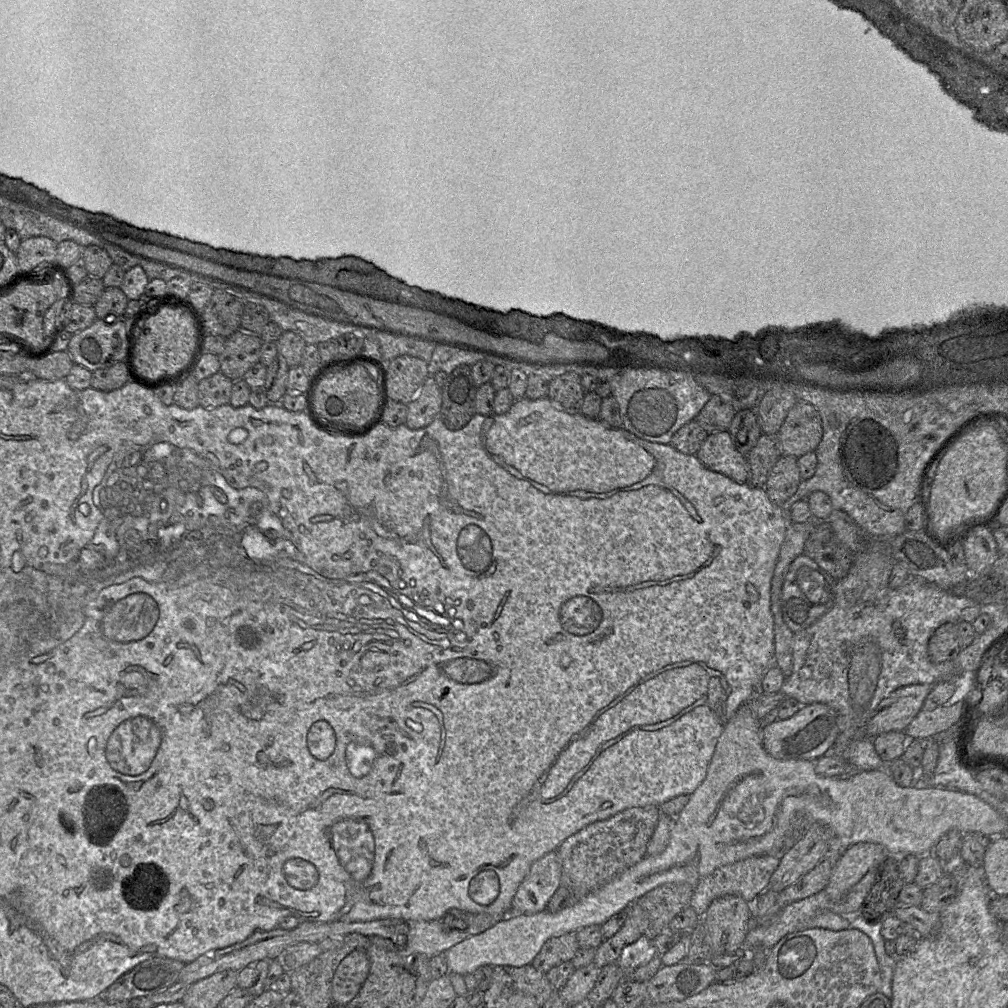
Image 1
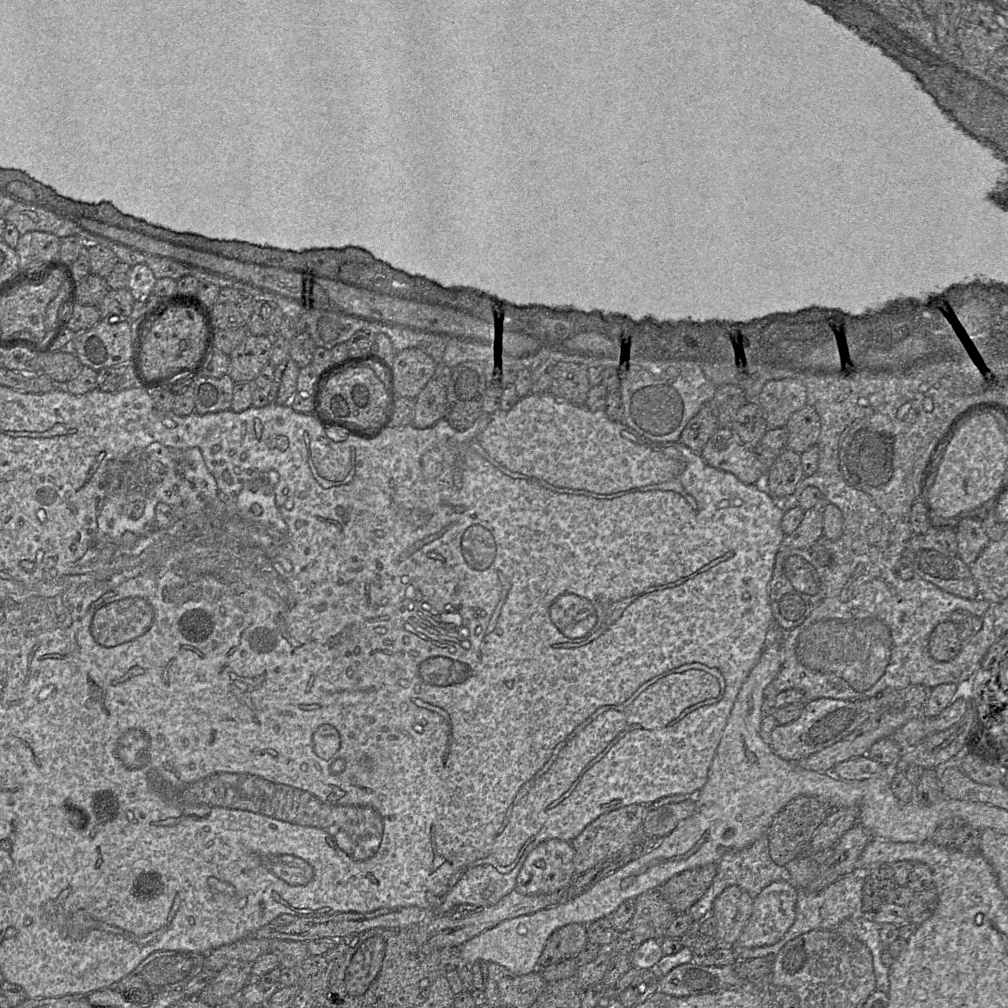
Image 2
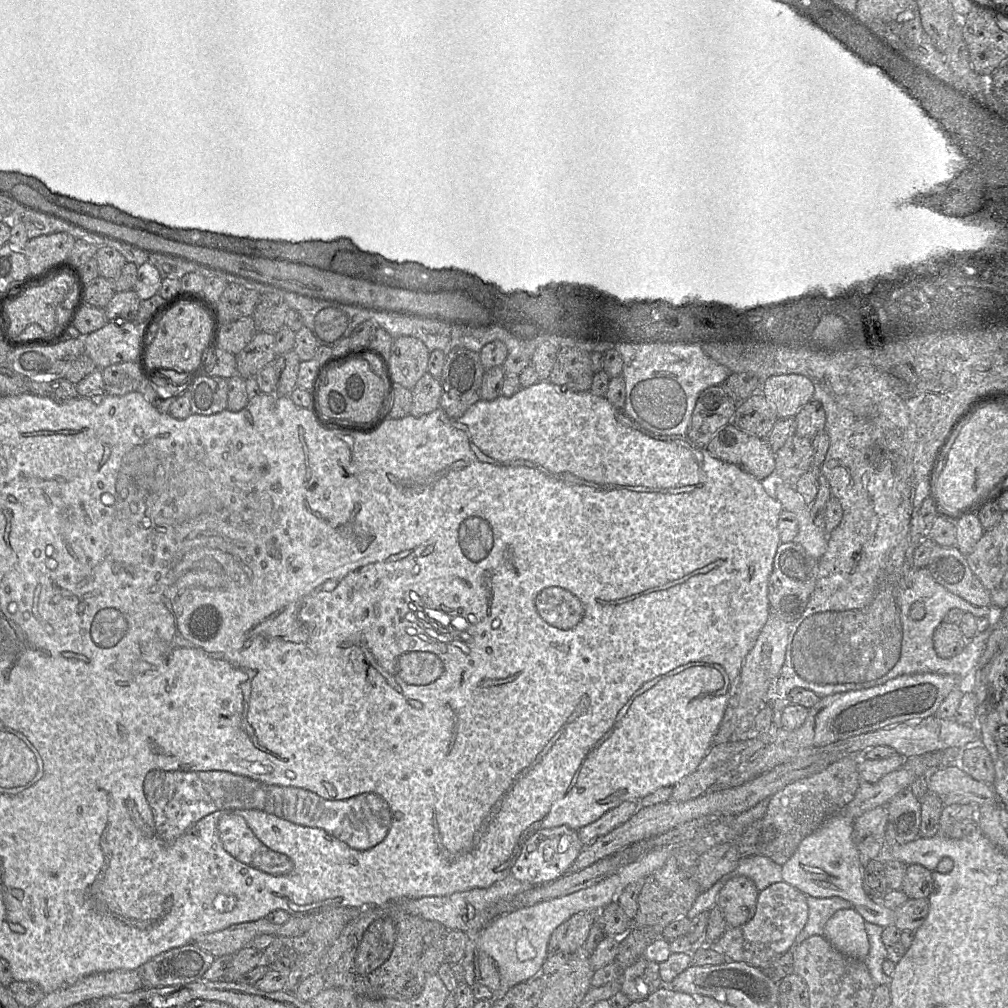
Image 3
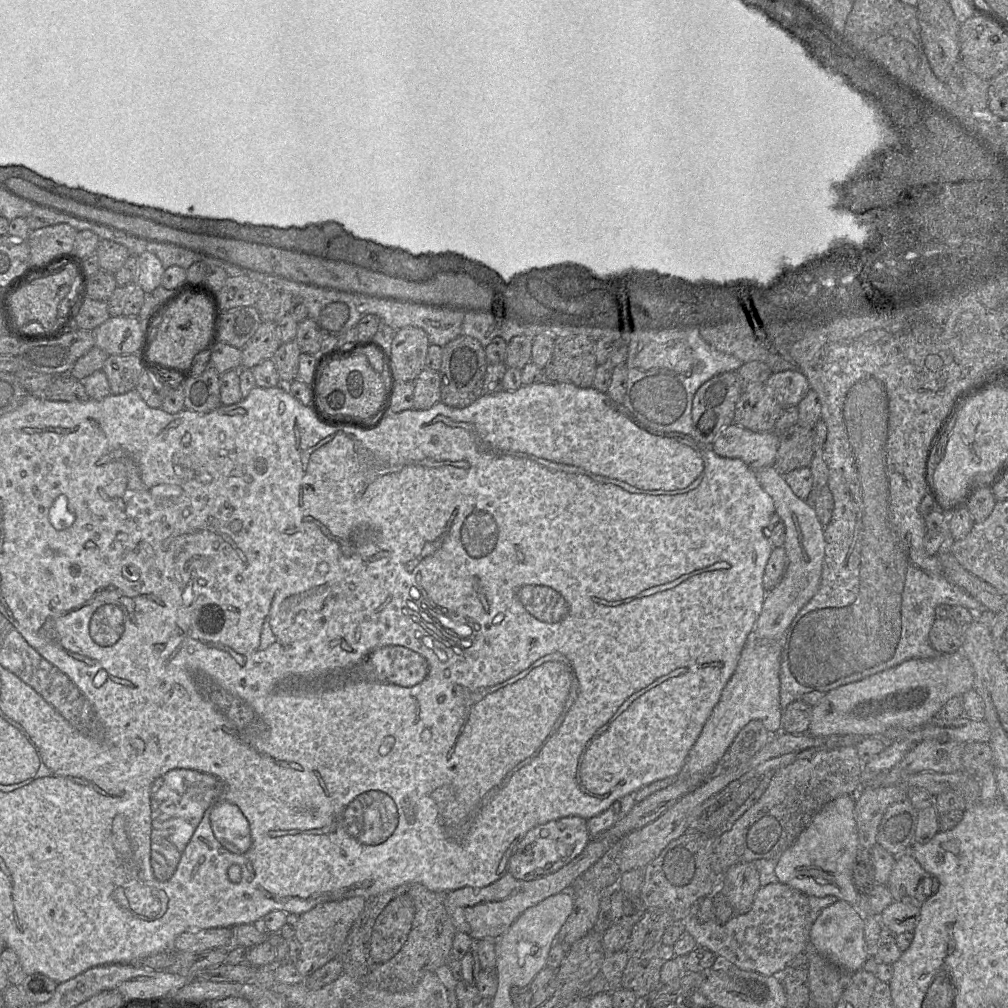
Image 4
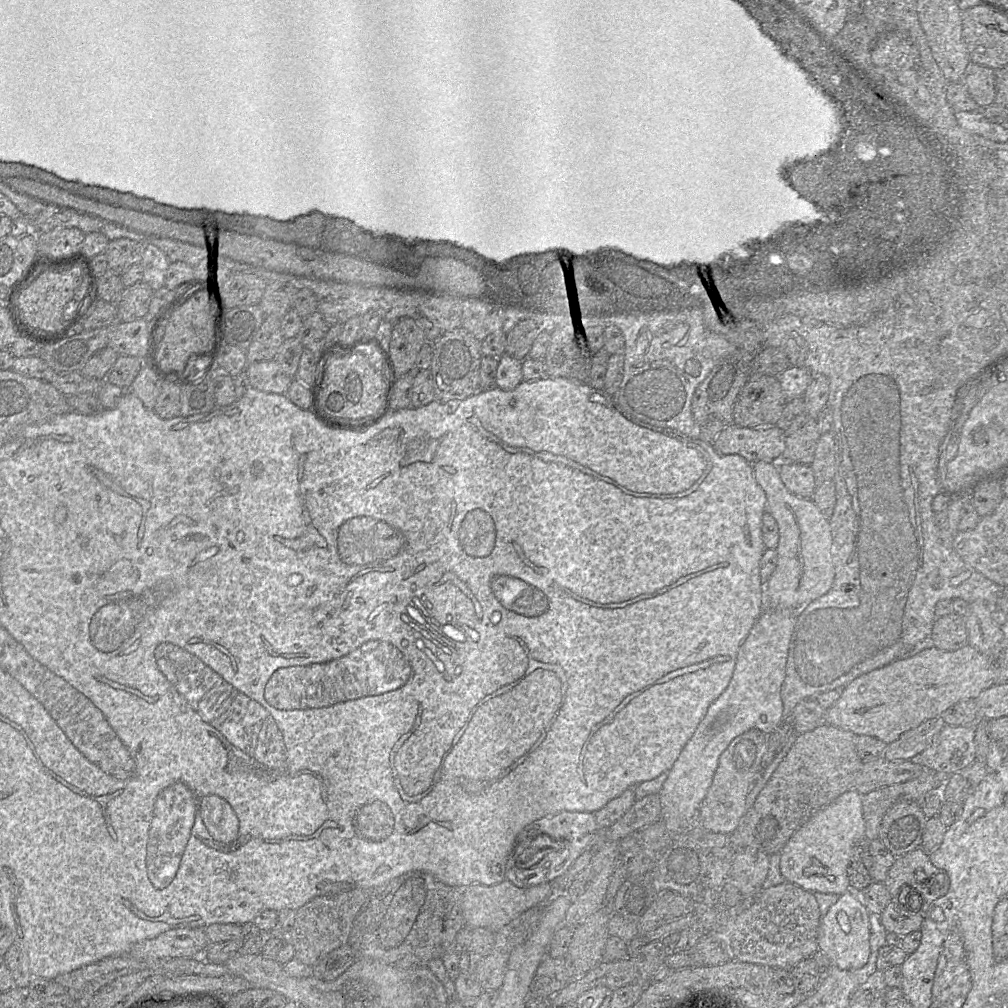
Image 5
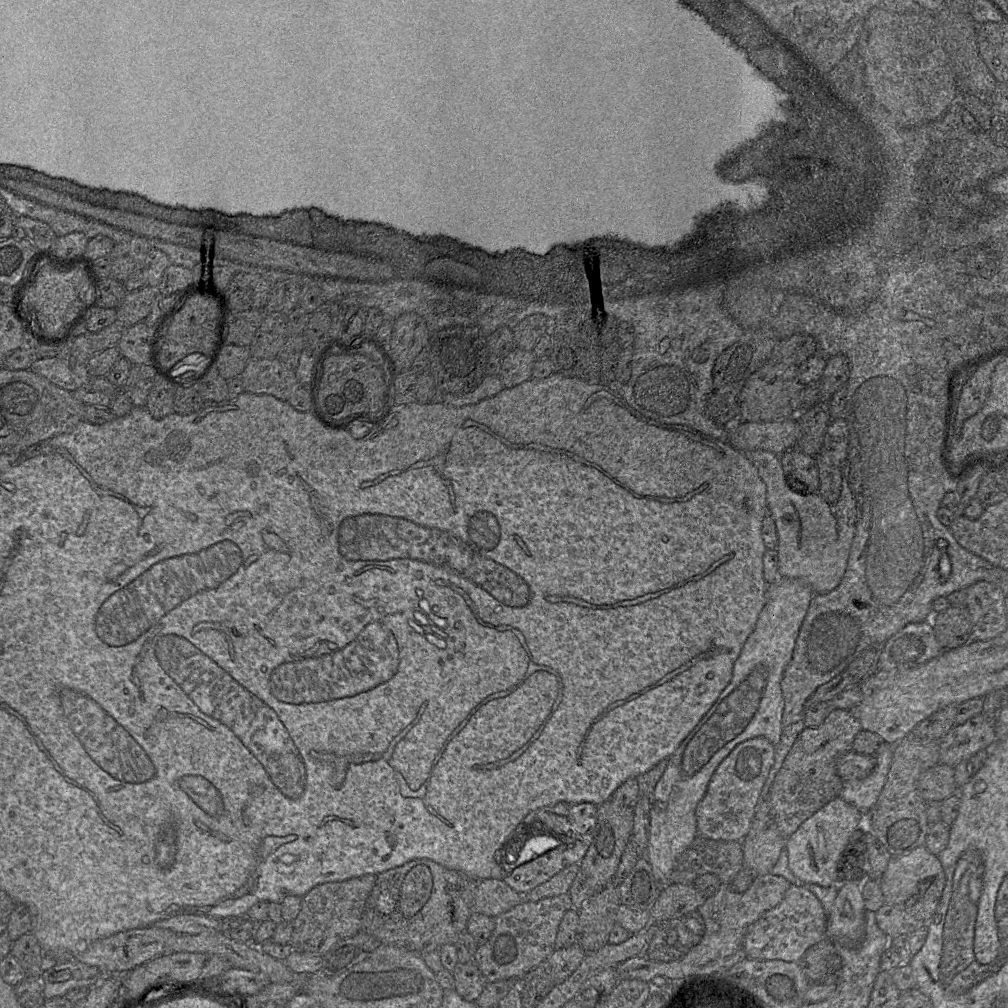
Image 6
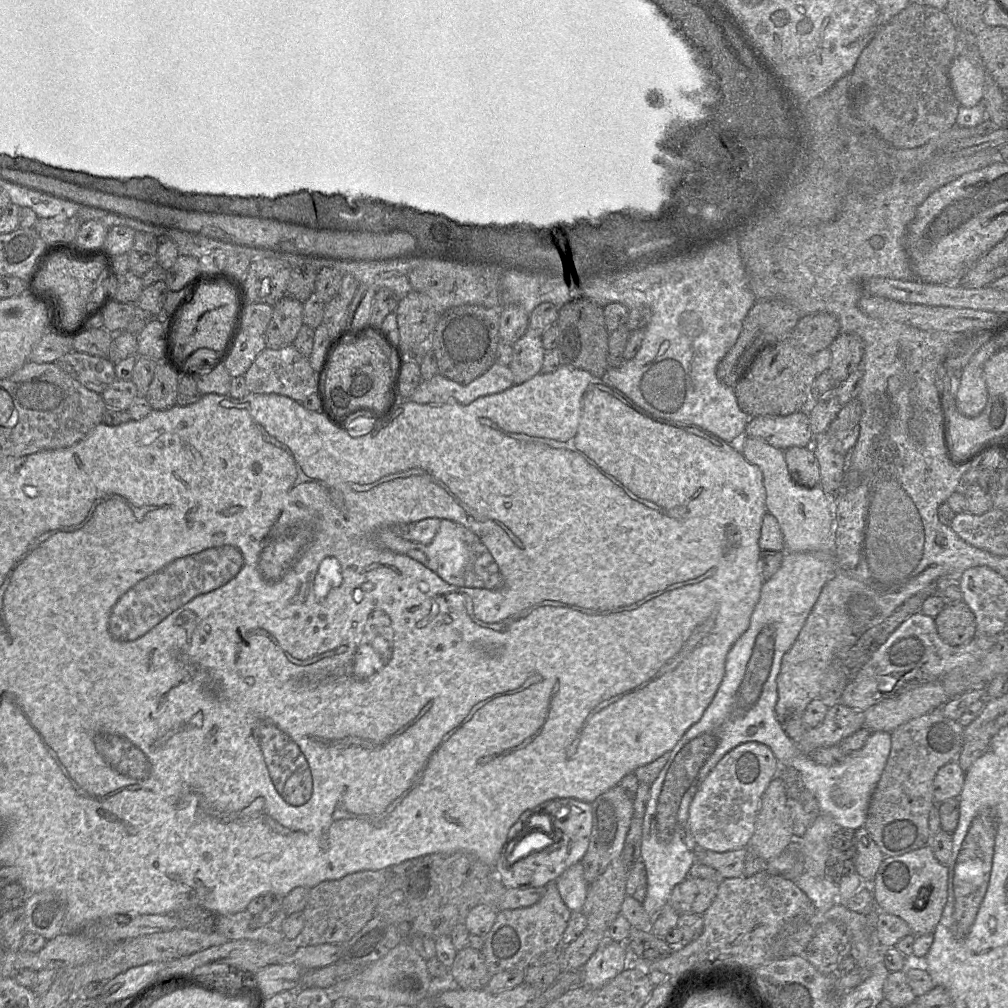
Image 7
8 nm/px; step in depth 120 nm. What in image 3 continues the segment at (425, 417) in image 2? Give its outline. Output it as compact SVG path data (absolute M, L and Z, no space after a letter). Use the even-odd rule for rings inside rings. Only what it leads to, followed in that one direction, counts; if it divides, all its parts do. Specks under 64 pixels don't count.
M426 372L411 389L412 405L410 414L420 417L440 407L441 383Z

